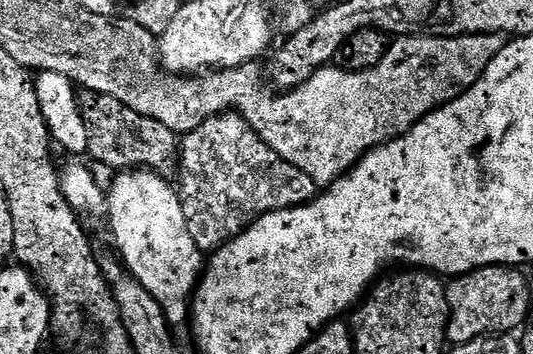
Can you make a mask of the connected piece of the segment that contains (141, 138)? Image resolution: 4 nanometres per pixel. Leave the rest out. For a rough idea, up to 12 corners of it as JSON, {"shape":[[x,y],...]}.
{"shape":[[84,91],[89,156],[167,170],[181,140],[117,98]]}

